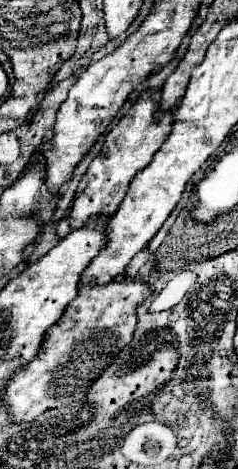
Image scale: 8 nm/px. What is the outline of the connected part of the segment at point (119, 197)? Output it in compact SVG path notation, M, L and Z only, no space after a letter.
M143 93L139 97L139 101L119 121L119 125L115 125L111 133L107 133L107 141L101 153L93 159L87 173L83 175L77 187L75 201L69 209L69 219L59 221L55 227L55 233L59 239L67 237L73 229L85 227L91 217L99 217L99 215L111 217L119 209L131 179L153 161L153 155L159 151L159 147L167 139L169 129L171 129L171 119L173 119L171 111L163 115L157 113L157 101L151 93Z

